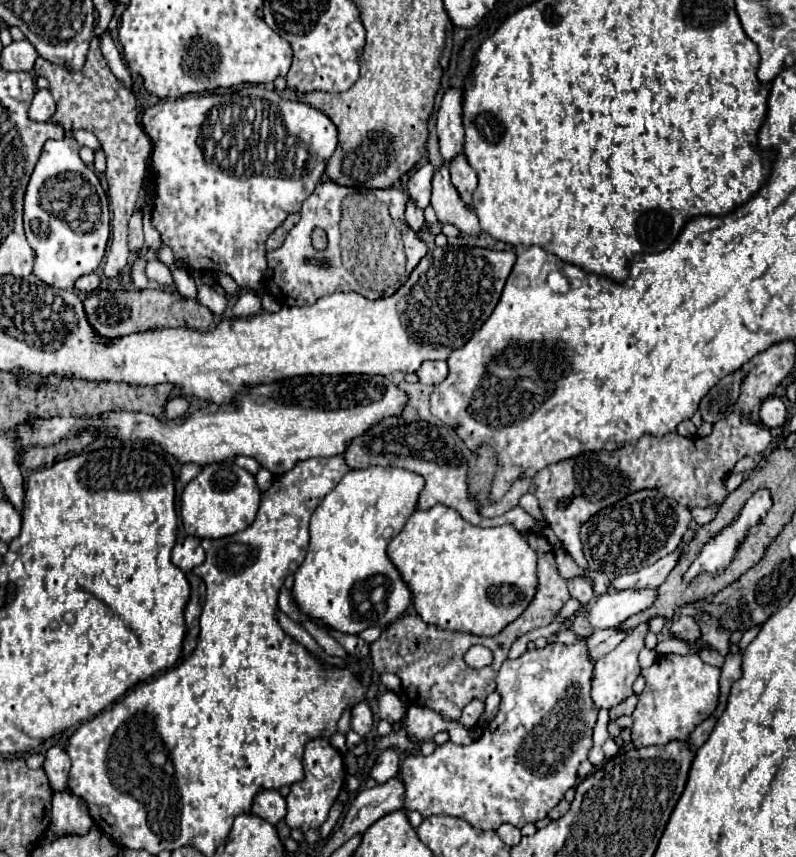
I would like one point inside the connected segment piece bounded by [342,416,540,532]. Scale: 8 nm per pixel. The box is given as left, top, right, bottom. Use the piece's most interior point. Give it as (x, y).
(423, 448)

